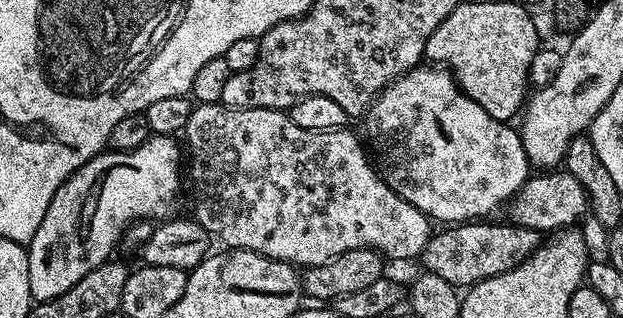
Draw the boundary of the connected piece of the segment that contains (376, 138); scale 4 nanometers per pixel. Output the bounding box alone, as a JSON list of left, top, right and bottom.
[363,63,531,223]

